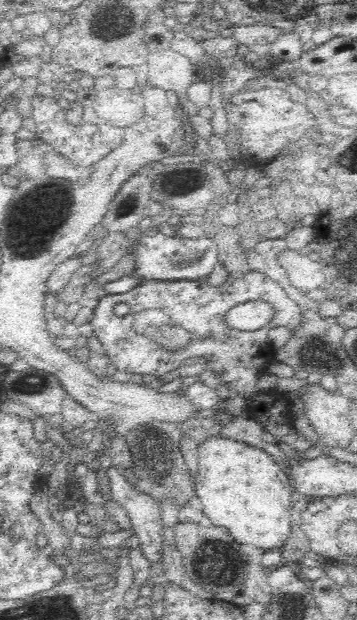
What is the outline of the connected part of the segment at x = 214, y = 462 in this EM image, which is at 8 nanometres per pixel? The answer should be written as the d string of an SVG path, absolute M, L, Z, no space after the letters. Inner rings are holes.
M210 437L199 447L199 468L194 475L197 504L204 512L205 522L216 527L226 528L230 536L239 544L254 545L258 549L282 549L291 536L291 506L295 496L286 472L276 464L268 452L254 446L245 445L230 439Z

